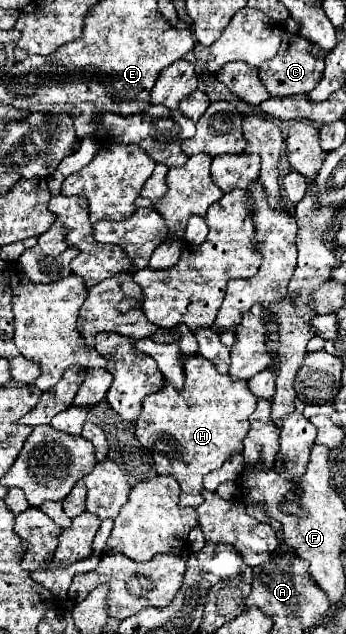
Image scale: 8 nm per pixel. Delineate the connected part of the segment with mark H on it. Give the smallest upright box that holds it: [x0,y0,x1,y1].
[136,355,258,507]

